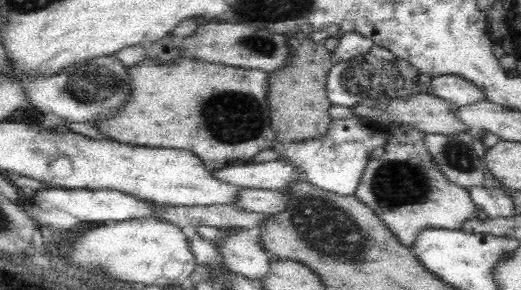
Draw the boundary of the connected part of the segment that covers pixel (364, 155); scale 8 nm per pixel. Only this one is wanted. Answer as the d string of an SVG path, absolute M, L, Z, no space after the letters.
M357 116L347 120L333 119L329 134L325 138L286 144L284 151L280 153L280 158L289 161L293 167L305 173L305 180L313 186L348 197L355 195L355 189L359 186L365 166L369 162L370 152L389 140L390 134L385 132L382 125L371 124Z

